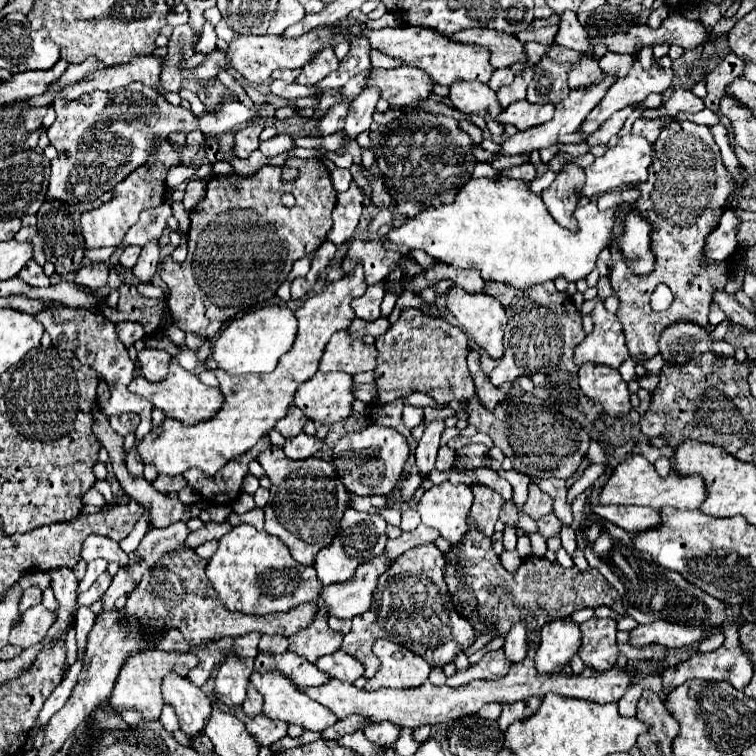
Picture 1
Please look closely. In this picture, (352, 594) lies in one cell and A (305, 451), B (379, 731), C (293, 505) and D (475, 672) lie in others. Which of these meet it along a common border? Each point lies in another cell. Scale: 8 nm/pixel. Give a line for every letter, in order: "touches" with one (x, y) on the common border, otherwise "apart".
A: apart
B: apart
C: apart
D: apart

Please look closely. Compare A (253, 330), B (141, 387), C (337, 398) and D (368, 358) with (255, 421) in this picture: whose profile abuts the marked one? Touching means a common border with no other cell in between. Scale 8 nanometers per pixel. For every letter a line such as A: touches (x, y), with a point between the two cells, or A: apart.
A: touches (278, 361)
B: touches (202, 421)
C: touches (301, 384)
D: touches (326, 345)

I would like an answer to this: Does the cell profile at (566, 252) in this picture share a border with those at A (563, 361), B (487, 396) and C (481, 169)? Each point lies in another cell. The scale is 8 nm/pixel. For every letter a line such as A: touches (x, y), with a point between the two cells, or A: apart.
A: touches (513, 286)
B: apart
C: touches (487, 177)

